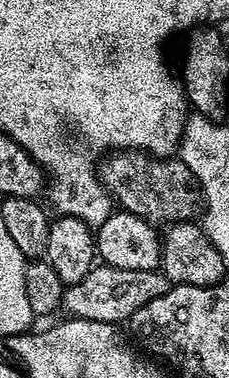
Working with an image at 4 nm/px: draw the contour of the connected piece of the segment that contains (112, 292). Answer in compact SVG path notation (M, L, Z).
M104 263L94 264L91 272L83 275L79 283L66 285L63 309L70 318L78 321L102 321L116 326L117 321L128 322L129 316L139 307L151 303L151 299L159 299L171 288L165 274L152 269L151 271L123 271L119 267L111 267Z

